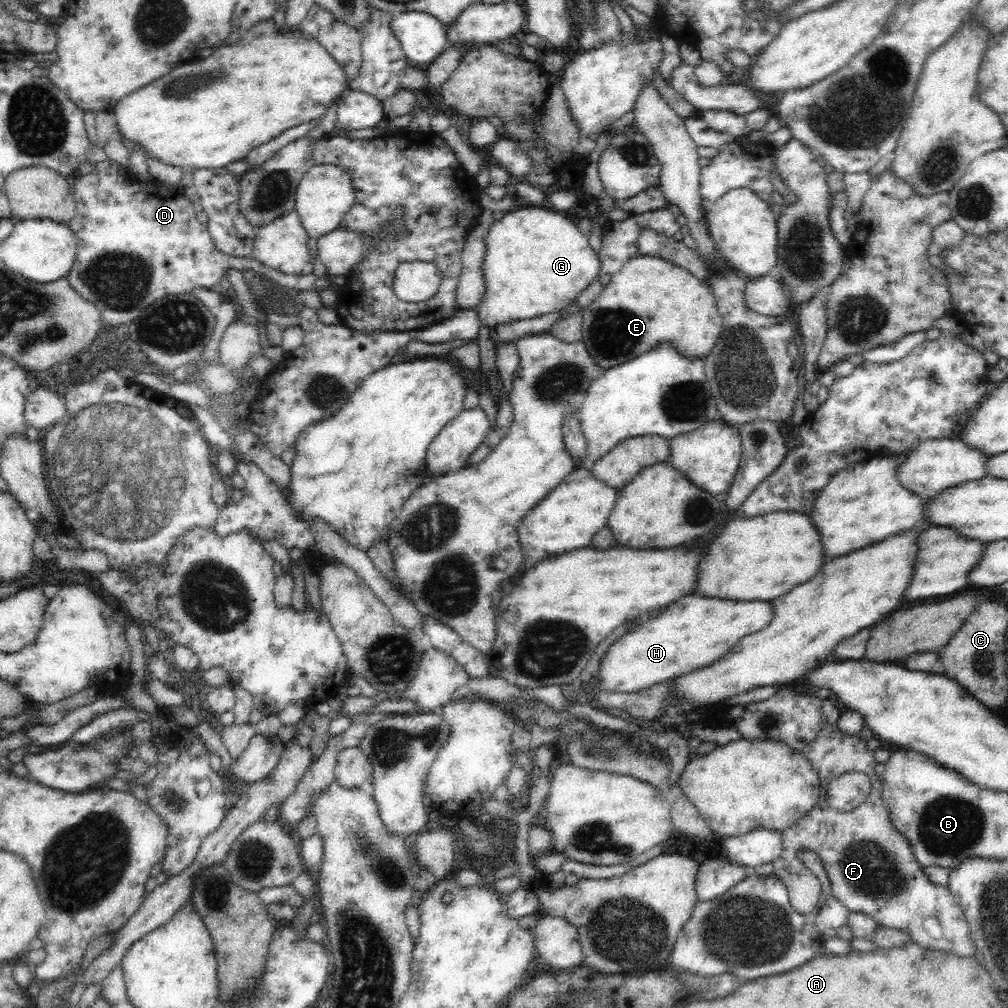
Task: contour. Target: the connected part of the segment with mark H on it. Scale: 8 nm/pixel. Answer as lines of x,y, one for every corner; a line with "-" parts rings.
692,593
674,600
670,604
661,607
660,614
656,618
644,618
640,627
630,630
622,637
614,641
599,660
599,668
596,671
596,684
592,686
592,692
596,699
598,692
640,692
644,688
652,688
661,682
674,679
680,675
692,672
696,668
702,668
716,662
720,656
730,652
732,646
746,635
752,635
767,628
772,621
771,600
728,600
705,598

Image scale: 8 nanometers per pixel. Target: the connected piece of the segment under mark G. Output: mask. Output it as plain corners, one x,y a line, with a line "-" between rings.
535,206
507,212
504,217
490,226
483,240
485,255
481,264
485,293
474,308
481,324
496,326
508,320
533,320
549,312
561,311
594,279
598,279
599,253
595,252
588,237
580,233
576,225
577,221
572,214

